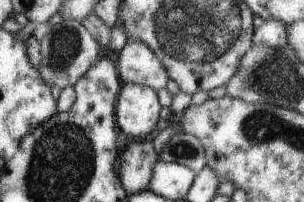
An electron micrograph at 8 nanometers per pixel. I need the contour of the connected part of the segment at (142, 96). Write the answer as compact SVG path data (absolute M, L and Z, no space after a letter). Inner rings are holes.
M125 83L116 104L116 123L124 139L141 138L157 122L159 102L151 87Z

